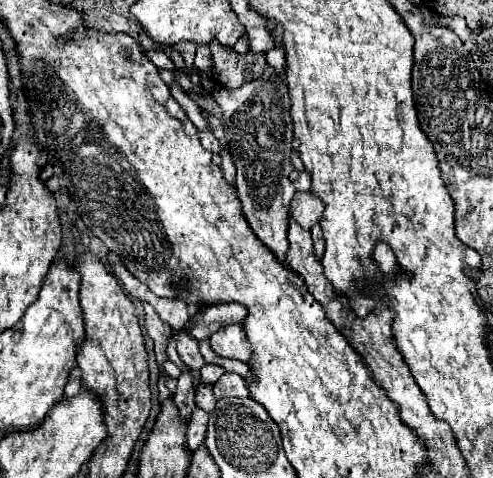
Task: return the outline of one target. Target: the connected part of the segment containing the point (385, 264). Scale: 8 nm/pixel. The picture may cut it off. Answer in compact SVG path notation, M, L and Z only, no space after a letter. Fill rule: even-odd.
M386 243L376 245L374 259L378 259L378 265L382 267L382 271L394 273L394 253L390 251L390 247L386 247Z

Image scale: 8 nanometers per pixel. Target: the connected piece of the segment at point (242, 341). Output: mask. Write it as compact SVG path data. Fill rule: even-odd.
M226 325L214 335L210 335L212 351L220 357L230 357L244 361L250 359L250 345L246 343L246 333L242 331L242 325Z

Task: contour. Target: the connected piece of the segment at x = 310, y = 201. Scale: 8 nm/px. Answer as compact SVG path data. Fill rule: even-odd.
M296 193L292 203L290 203L290 217L302 227L302 229L312 229L324 211L324 203L320 199L314 199L314 195L306 193L300 195Z

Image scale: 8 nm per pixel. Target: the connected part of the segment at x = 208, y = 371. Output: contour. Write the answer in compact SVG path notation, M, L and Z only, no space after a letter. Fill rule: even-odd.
M210 363L210 365L204 365L204 367L200 369L200 373L202 373L202 381L206 381L206 383L216 383L226 371L224 371L224 367Z

